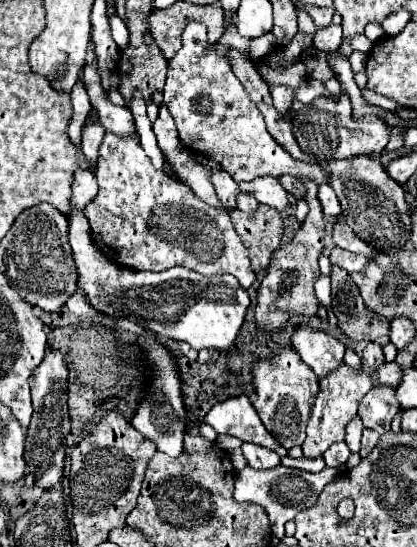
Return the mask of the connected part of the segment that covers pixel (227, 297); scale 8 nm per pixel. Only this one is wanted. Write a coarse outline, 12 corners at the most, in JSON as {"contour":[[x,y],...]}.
{"contour":[[91,169],[69,243],[93,309],[193,349],[227,349],[249,295],[233,275],[121,269],[97,251]]}

